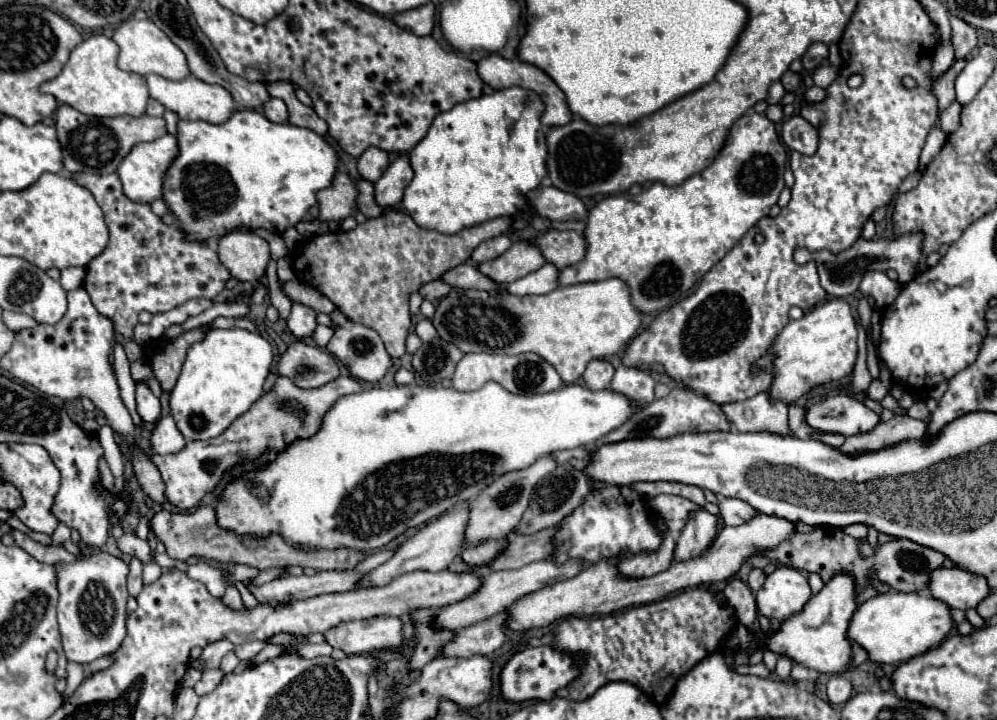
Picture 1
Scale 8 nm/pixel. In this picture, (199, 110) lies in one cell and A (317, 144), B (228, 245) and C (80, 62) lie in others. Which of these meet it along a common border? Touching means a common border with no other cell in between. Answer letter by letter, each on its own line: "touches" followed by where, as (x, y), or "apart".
A: touches (206, 120)
B: apart
C: touches (146, 87)

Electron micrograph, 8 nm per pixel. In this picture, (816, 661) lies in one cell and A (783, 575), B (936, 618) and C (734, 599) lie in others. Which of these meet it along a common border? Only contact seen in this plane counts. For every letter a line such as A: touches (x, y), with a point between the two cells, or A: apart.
A: touches (799, 610)
B: touches (848, 625)
C: touches (744, 624)

